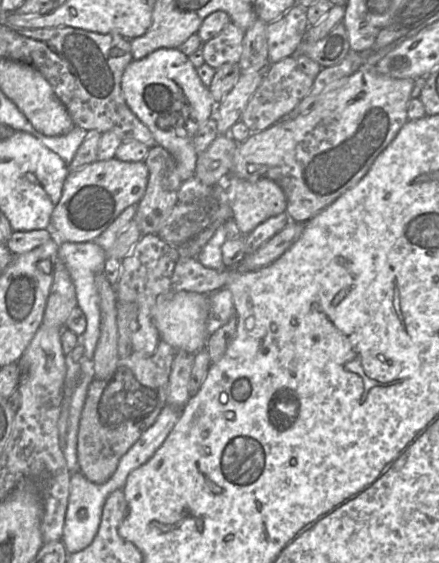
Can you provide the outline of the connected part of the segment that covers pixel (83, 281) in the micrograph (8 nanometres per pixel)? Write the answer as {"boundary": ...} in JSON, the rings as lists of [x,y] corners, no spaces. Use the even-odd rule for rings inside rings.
{"boundary":[[[95,241],[76,243],[60,242],[58,248],[58,258],[66,266],[75,287],[77,306],[80,308],[87,319],[85,332],[80,337],[80,342],[84,346],[84,356],[92,360],[95,349],[100,337],[100,298],[95,283],[97,274],[104,273],[104,265],[107,259],[106,251],[103,250]]]}

